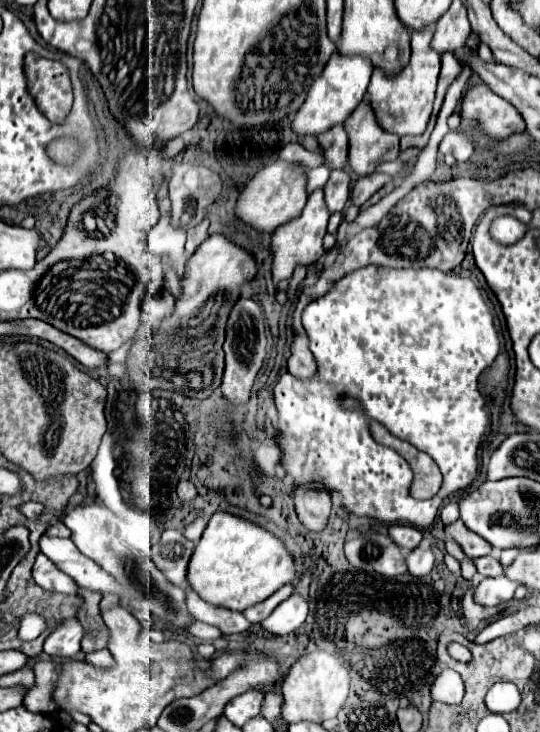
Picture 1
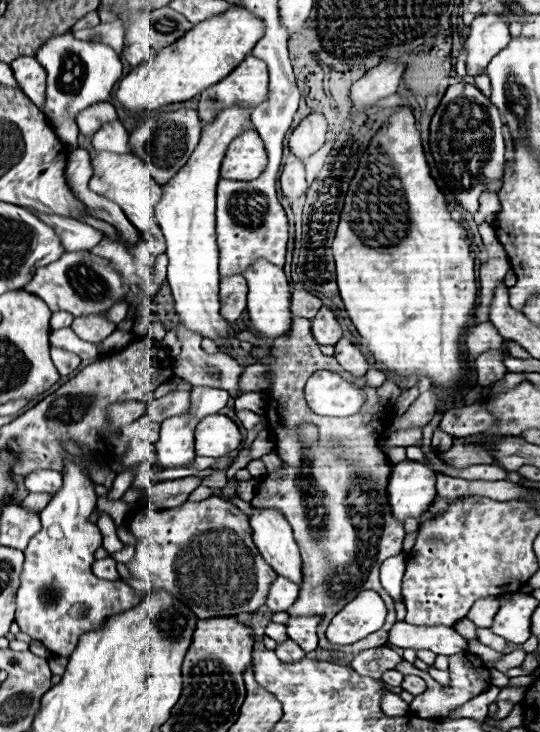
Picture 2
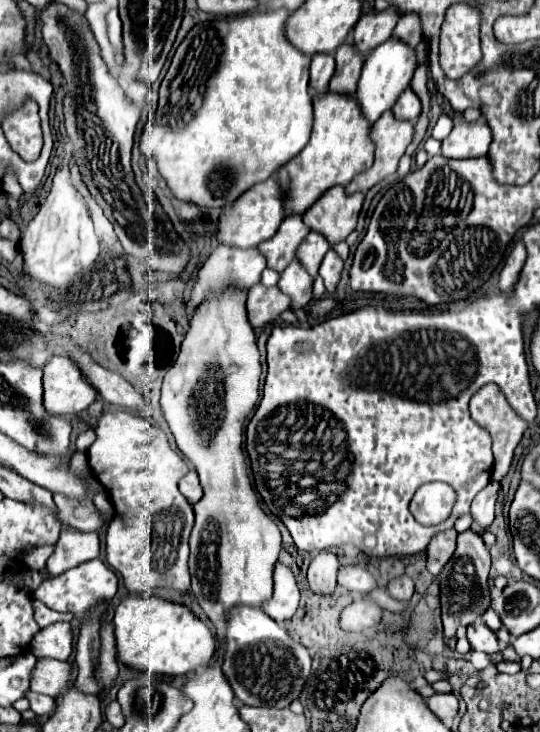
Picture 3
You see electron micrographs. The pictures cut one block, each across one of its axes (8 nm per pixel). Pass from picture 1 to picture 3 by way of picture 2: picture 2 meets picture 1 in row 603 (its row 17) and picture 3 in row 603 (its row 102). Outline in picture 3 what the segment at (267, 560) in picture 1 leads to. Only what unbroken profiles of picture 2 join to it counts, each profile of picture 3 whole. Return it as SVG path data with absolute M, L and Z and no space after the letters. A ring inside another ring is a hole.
M128 596L114 614L116 648L124 666L150 674L186 676L206 666L214 656L214 638L186 606L160 600L156 596Z

